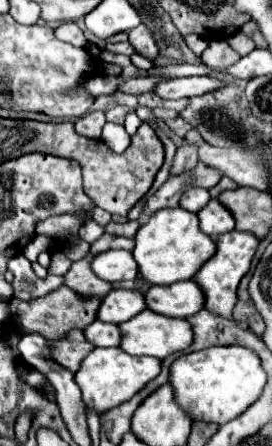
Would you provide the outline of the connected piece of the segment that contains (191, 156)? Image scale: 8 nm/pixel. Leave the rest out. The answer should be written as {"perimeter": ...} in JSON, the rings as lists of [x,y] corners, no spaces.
{"perimeter":[[[183,143],[183,145],[177,149],[177,153],[175,153],[173,167],[171,167],[171,175],[179,175],[179,173],[183,173],[185,169],[191,171],[195,165],[197,165],[197,147]]]}

